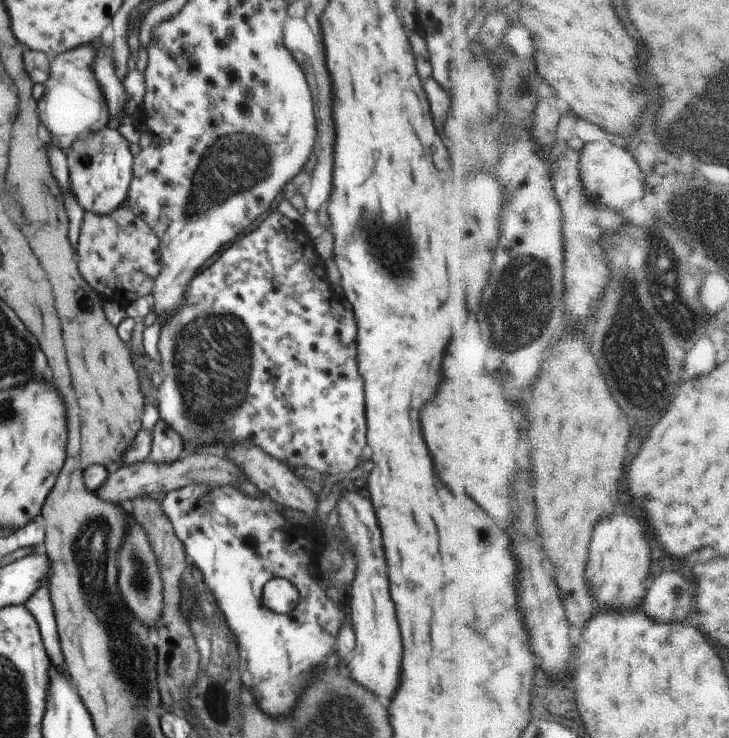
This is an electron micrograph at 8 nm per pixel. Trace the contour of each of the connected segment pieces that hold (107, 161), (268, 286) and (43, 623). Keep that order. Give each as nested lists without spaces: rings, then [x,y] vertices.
[[[106,126],[87,134],[74,141],[66,153],[71,192],[85,211],[104,216],[126,204],[134,157],[130,152],[130,142],[118,129]]]
[[[271,210],[260,222],[252,228],[248,233],[244,233],[241,237],[236,239],[233,243],[230,243],[224,248],[220,254],[217,254],[208,266],[204,267],[190,282],[188,290],[186,290],[186,302],[176,310],[176,314],[172,314],[170,318],[166,318],[166,322],[161,324],[160,338],[158,340],[158,352],[160,352],[159,370],[164,371],[164,381],[158,388],[158,412],[159,418],[162,418],[164,422],[168,422],[172,426],[172,430],[176,430],[178,434],[182,434],[182,442],[192,442],[196,444],[196,447],[208,446],[210,444],[220,444],[220,446],[226,446],[226,444],[240,444],[240,442],[254,442],[254,444],[265,452],[269,452],[274,458],[282,460],[286,465],[293,468],[293,466],[301,465],[304,468],[312,468],[316,472],[320,472],[323,476],[328,474],[348,474],[356,468],[358,464],[358,458],[362,454],[362,448],[366,446],[366,414],[364,414],[364,380],[358,370],[357,366],[357,328],[356,319],[354,314],[350,312],[350,309],[345,308],[342,305],[342,295],[332,289],[331,283],[329,282],[326,275],[326,267],[322,259],[316,252],[313,240],[309,238],[309,234],[303,227],[302,220],[292,221],[285,217],[281,212],[277,210]]]
[[[47,582],[40,584],[38,590],[34,590],[34,594],[24,602],[26,610],[36,618],[39,631],[42,637],[46,654],[48,654],[51,666],[54,666],[58,672],[65,671],[65,658],[61,650],[60,639],[57,631],[56,619],[54,616],[54,607],[52,606],[52,598]]]

